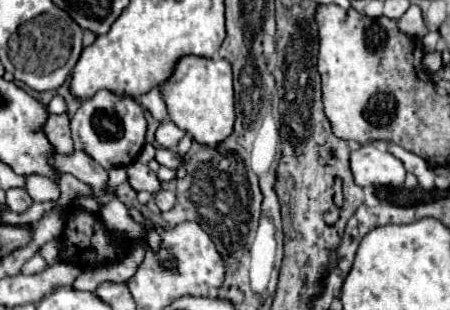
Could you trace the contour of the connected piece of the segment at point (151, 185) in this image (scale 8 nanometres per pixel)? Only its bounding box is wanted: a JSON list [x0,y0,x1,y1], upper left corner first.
[127,161,159,193]

